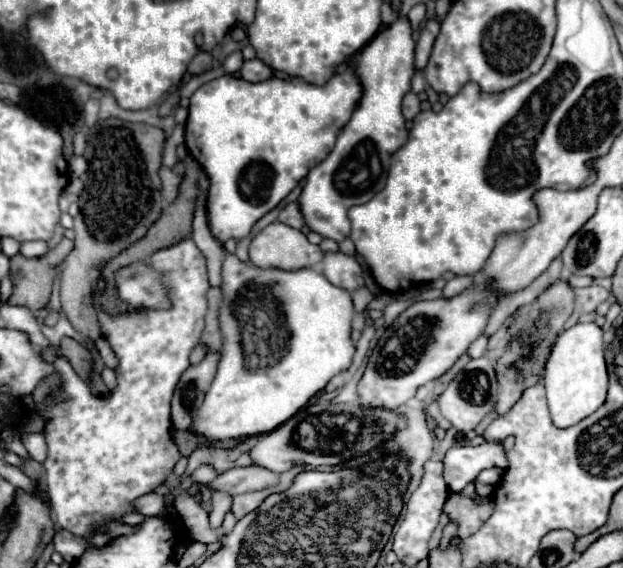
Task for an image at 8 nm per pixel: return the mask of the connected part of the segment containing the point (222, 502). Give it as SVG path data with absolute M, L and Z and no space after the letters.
M210 489L212 491L212 511L210 511L210 525L212 527L220 527L224 521L224 515L230 511L232 507L232 499L228 493L220 491L220 489Z

